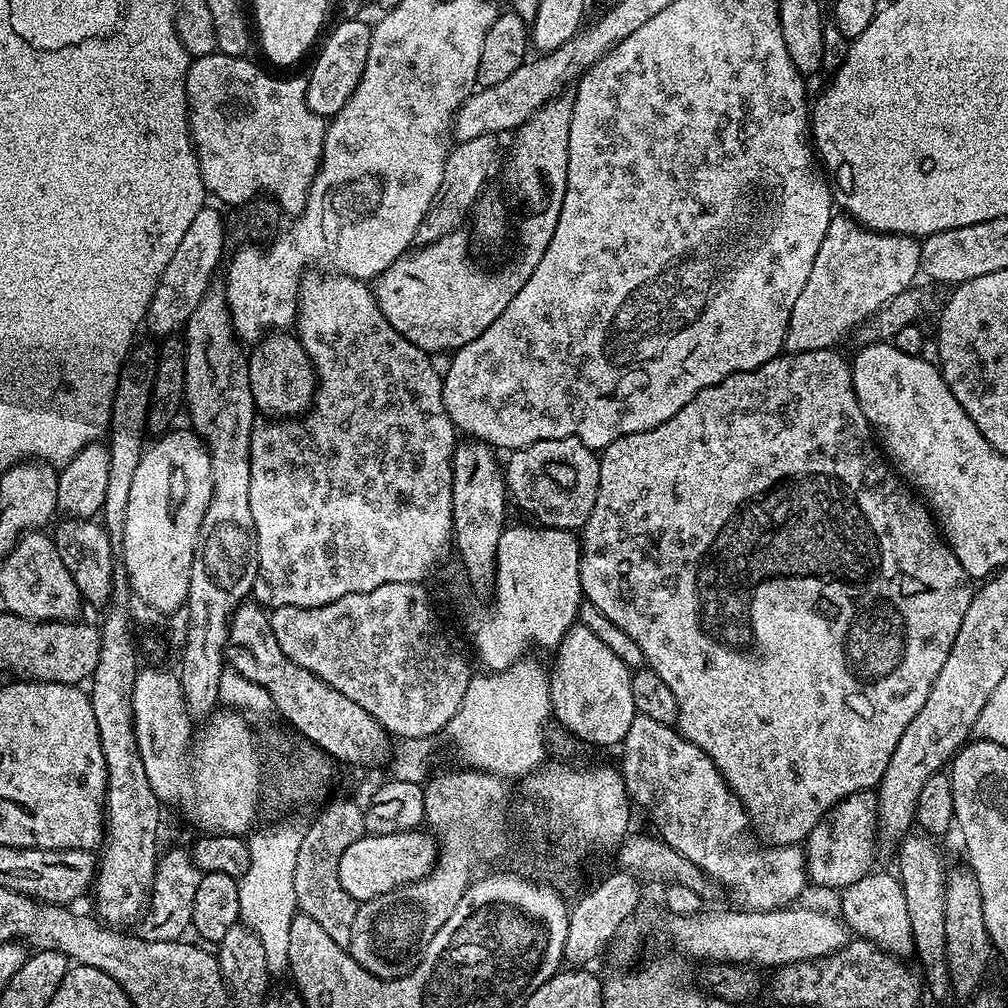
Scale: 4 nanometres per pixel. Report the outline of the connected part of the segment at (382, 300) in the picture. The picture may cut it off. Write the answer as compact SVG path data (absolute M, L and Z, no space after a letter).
M561 94L546 102L516 129L512 140L512 153L508 156L508 169L504 176L510 187L516 191L520 204L524 207L524 216L520 220L520 253L513 258L512 264L505 268L496 268L487 272L472 261L472 252L468 249L468 236L464 230L457 230L438 238L432 244L426 244L399 256L383 274L374 281L376 304L382 314L402 338L414 342L423 352L429 354L451 354L456 349L474 342L510 306L510 298L526 286L526 278L534 274L538 262L542 262L542 254L546 254L546 246L550 246L550 238L554 238L554 226L558 226L558 214L562 214L562 198L566 198L566 170L570 166L570 118L574 118L575 95Z

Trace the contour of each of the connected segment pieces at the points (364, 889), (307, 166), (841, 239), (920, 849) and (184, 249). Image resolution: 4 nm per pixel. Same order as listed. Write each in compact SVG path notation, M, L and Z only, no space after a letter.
M417 830L414 832L399 832L398 834L378 834L377 836L364 835L358 838L342 854L342 862L338 862L338 878L342 882L342 888L350 898L358 902L378 898L378 894L393 892L395 888L401 888L412 880L420 880L436 864L438 855L438 840L431 831Z
M219 50L211 52L208 56L197 56L188 65L186 74L186 94L188 95L188 129L192 132L192 144L196 147L196 157L200 167L200 177L205 189L212 192L221 200L221 205L235 206L244 204L248 200L255 200L261 194L267 194L271 199L280 205L281 213L285 217L295 218L300 215L300 211L306 206L306 198L310 186L316 177L316 171L322 158L324 149L324 129L325 121L310 106L306 106L306 86L307 79L303 75L292 76L289 80L283 80L280 76L267 76L256 64L251 64L251 59L242 56L227 56L225 52Z
M847 214L833 215L830 226L826 230L826 238L822 238L822 246L818 246L818 254L814 257L814 266L810 270L810 278L806 278L806 287L802 289L802 295L794 301L794 310L790 310L790 322L788 323L786 338L784 339L784 352L791 354L794 352L813 352L823 348L835 349L837 346L840 346L836 344L842 343L852 331L853 335L861 326L867 325L877 312L884 309L894 298L898 298L898 294L909 291L915 285L912 283L915 282L916 275L919 277L922 272L920 266L920 246L921 241L915 236L895 236L889 232L870 232Z
M910 832L899 844L897 877L906 897L909 911L913 951L920 962L925 987L929 997L938 1004L953 997L951 977L945 955L944 908L946 888L946 867L929 837L918 832Z
M205 206L198 210L198 214L194 214L194 222L190 222L186 234L182 234L178 250L174 250L170 262L166 262L166 266L159 269L155 277L146 325L157 338L179 333L187 325L190 314L198 310L198 302L202 302L206 290L214 282L212 271L219 266L220 255L224 252L224 244L226 245L225 217L222 212L220 216L221 209L216 208Z

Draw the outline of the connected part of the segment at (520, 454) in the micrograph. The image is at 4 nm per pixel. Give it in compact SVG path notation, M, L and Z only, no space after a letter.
M571 436L534 442L525 448L515 449L509 456L512 457L508 464L506 460L503 465L504 482L515 507L517 504L522 511L529 512L537 525L546 528L583 529L584 523L590 518L590 510L594 510L594 498L598 498L600 461L593 449L586 447L576 436Z

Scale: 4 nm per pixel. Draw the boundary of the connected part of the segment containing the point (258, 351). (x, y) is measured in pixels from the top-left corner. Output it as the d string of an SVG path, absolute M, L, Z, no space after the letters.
M276 330L265 335L264 339L255 345L256 348L248 356L248 373L250 374L250 394L254 398L254 406L261 417L269 420L291 420L300 418L311 408L316 399L318 381L316 367L312 359L306 354L299 339L286 330Z

